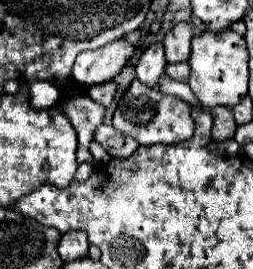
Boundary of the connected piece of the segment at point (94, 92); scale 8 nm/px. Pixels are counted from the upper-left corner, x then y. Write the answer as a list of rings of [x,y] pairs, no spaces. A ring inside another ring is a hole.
[[[111,80],[111,82],[103,82],[103,84],[99,84],[99,86],[91,86],[89,90],[87,90],[87,94],[95,100],[95,102],[99,102],[99,104],[103,104],[103,106],[109,106],[111,102],[113,102],[113,98],[115,98],[115,94],[117,94],[117,84]]]

